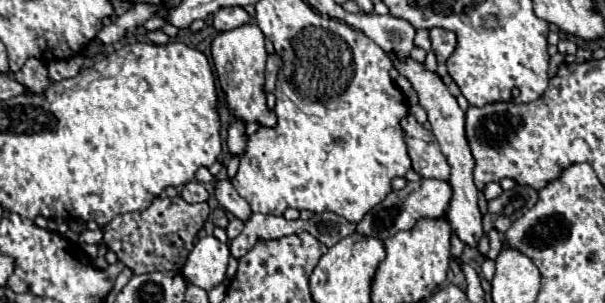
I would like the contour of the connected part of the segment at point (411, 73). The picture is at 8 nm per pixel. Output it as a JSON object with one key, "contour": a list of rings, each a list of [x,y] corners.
{"contour":[[[388,53],[388,57],[392,59],[394,63],[394,69],[404,75],[414,91],[418,93],[418,101],[420,105],[424,107],[424,111],[428,113],[428,121],[432,125],[432,133],[444,153],[444,157],[448,159],[448,165],[450,165],[450,187],[452,187],[452,201],[450,201],[450,211],[448,211],[448,219],[450,225],[452,225],[452,231],[458,235],[458,239],[466,245],[470,245],[472,249],[476,249],[480,237],[484,235],[482,231],[482,213],[478,209],[478,189],[472,181],[472,153],[468,149],[468,141],[464,137],[464,111],[458,107],[456,99],[448,93],[448,87],[442,83],[442,77],[436,73],[436,71],[428,71],[424,63],[412,59],[412,57],[406,57],[406,59],[398,59],[398,55],[394,53]]]}

